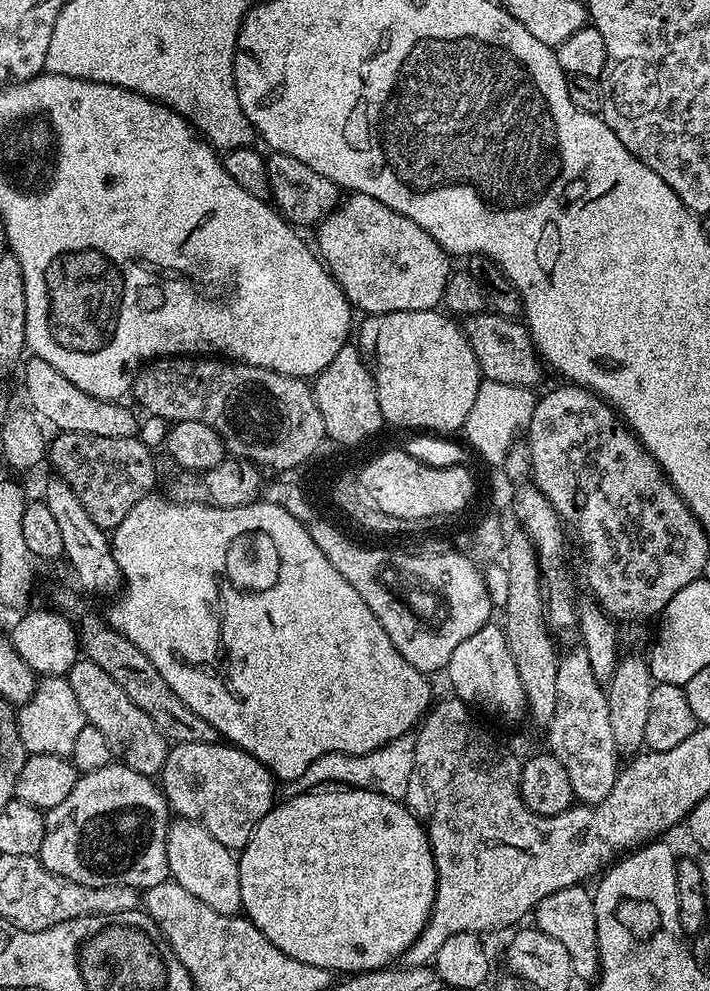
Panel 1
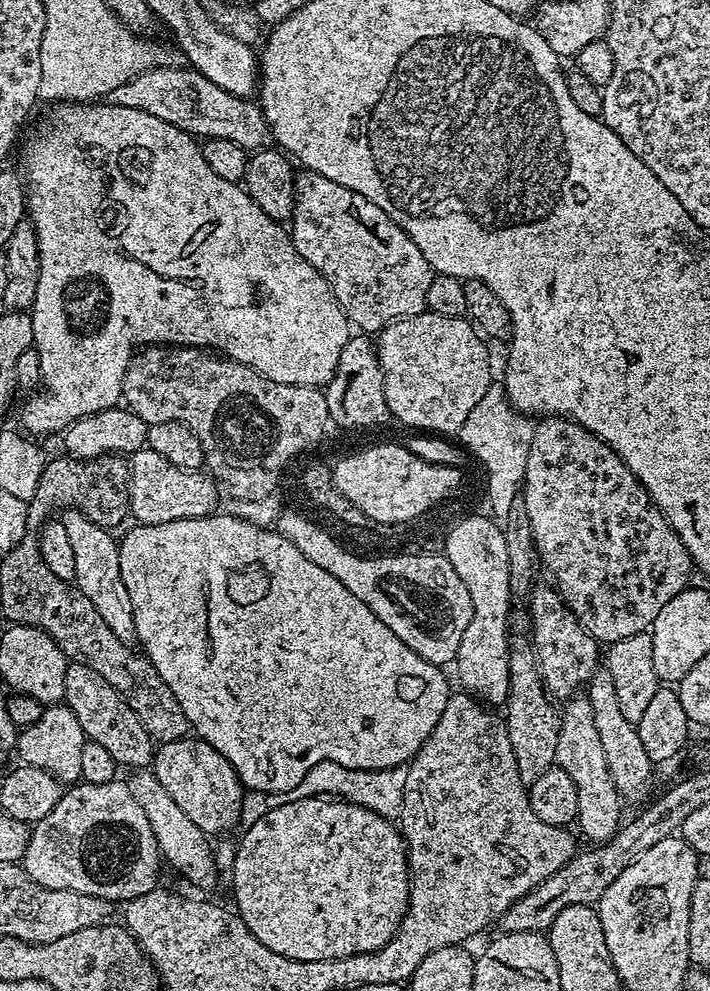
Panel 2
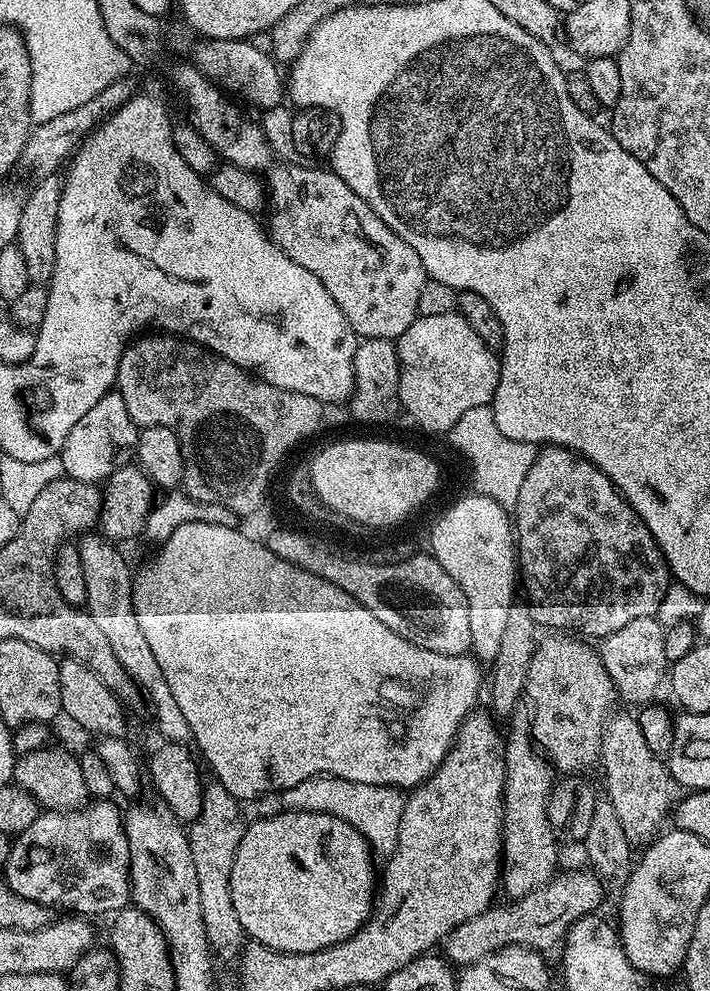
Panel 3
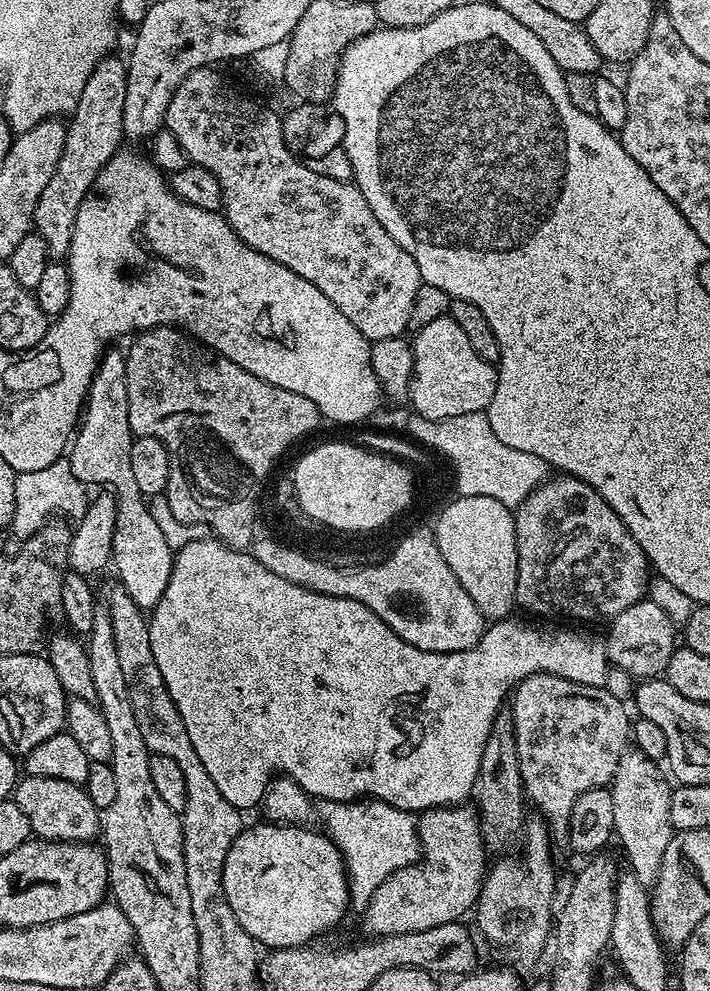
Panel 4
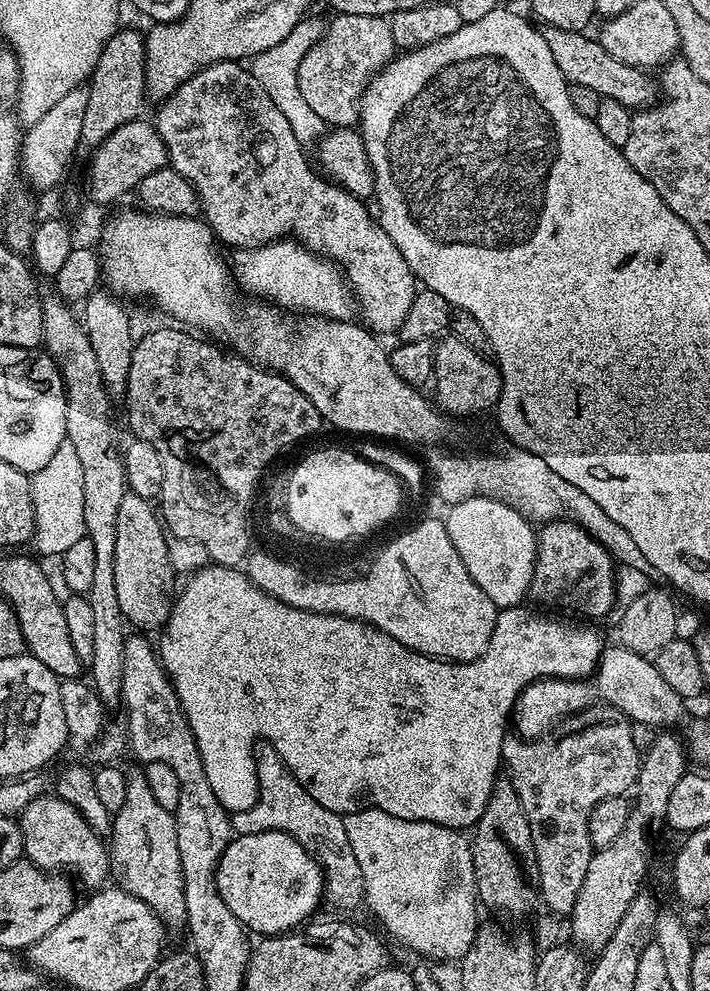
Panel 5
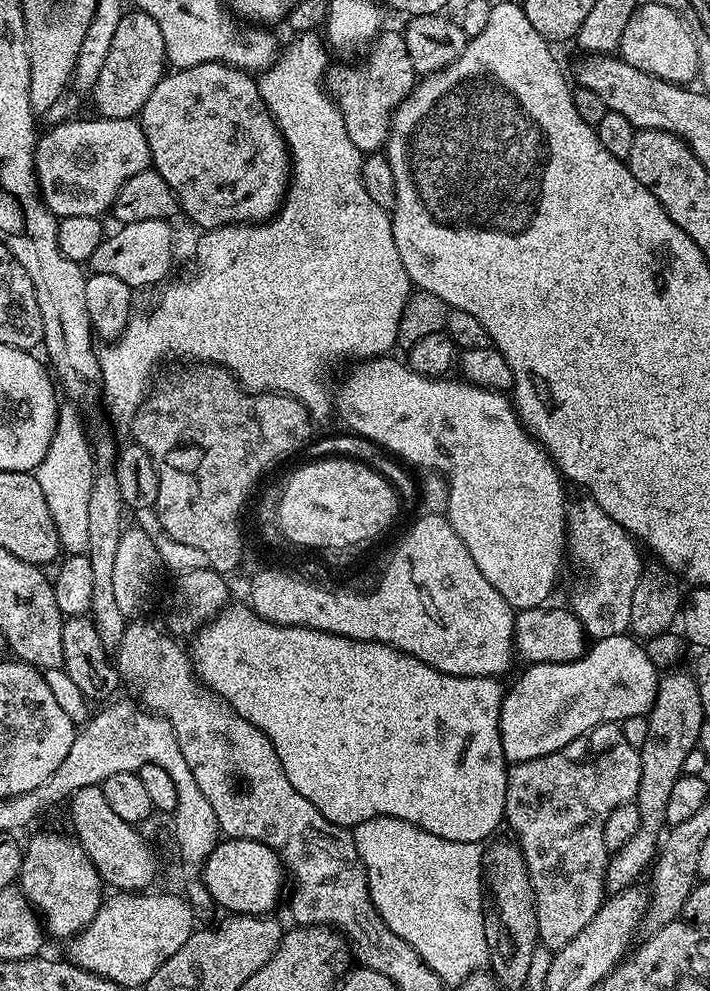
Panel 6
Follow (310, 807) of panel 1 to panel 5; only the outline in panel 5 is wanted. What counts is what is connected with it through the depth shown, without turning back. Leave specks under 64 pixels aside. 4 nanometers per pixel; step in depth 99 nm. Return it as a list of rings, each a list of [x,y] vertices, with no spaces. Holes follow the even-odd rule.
[[[259,832],[258,834],[236,836],[229,842],[216,867],[216,885],[218,886],[218,894],[222,894],[222,902],[226,902],[226,906],[230,906],[230,914],[234,914],[234,918],[238,918],[238,922],[244,925],[249,933],[260,932],[261,937],[283,936],[284,933],[301,927],[315,913],[312,911],[319,906],[320,900],[322,901],[324,896],[324,871],[320,869],[320,864],[313,858],[312,853],[306,851],[297,840],[290,838],[290,834],[285,832]]]

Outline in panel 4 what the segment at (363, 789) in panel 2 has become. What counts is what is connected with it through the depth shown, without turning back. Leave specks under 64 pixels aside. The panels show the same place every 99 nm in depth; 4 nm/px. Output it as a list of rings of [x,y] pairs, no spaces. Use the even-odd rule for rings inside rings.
[[[361,798],[359,800],[321,800],[318,804],[318,818],[324,822],[323,829],[327,832],[327,835],[332,837],[332,841],[338,846],[338,850],[342,855],[344,855],[344,866],[346,869],[346,875],[349,879],[348,882],[348,899],[350,901],[351,907],[357,910],[363,910],[367,908],[370,898],[374,894],[374,890],[378,890],[378,886],[382,886],[382,882],[386,882],[386,878],[393,876],[398,870],[402,870],[406,866],[417,863],[419,861],[420,855],[420,835],[416,829],[417,817],[411,812],[406,810],[398,810],[394,806],[390,806],[386,802],[381,800],[374,800],[371,798]]]

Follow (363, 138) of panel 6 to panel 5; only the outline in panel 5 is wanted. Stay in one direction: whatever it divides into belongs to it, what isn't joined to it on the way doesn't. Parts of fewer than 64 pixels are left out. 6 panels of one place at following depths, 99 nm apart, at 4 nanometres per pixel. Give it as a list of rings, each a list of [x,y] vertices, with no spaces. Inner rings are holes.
[[[336,14],[331,18],[333,20],[324,29],[324,37],[309,50],[298,66],[298,90],[302,98],[306,98],[310,110],[314,110],[314,114],[318,114],[325,125],[332,128],[356,128],[360,115],[360,97],[376,74],[384,71],[384,67],[397,55],[398,49],[388,20],[383,16]]]

